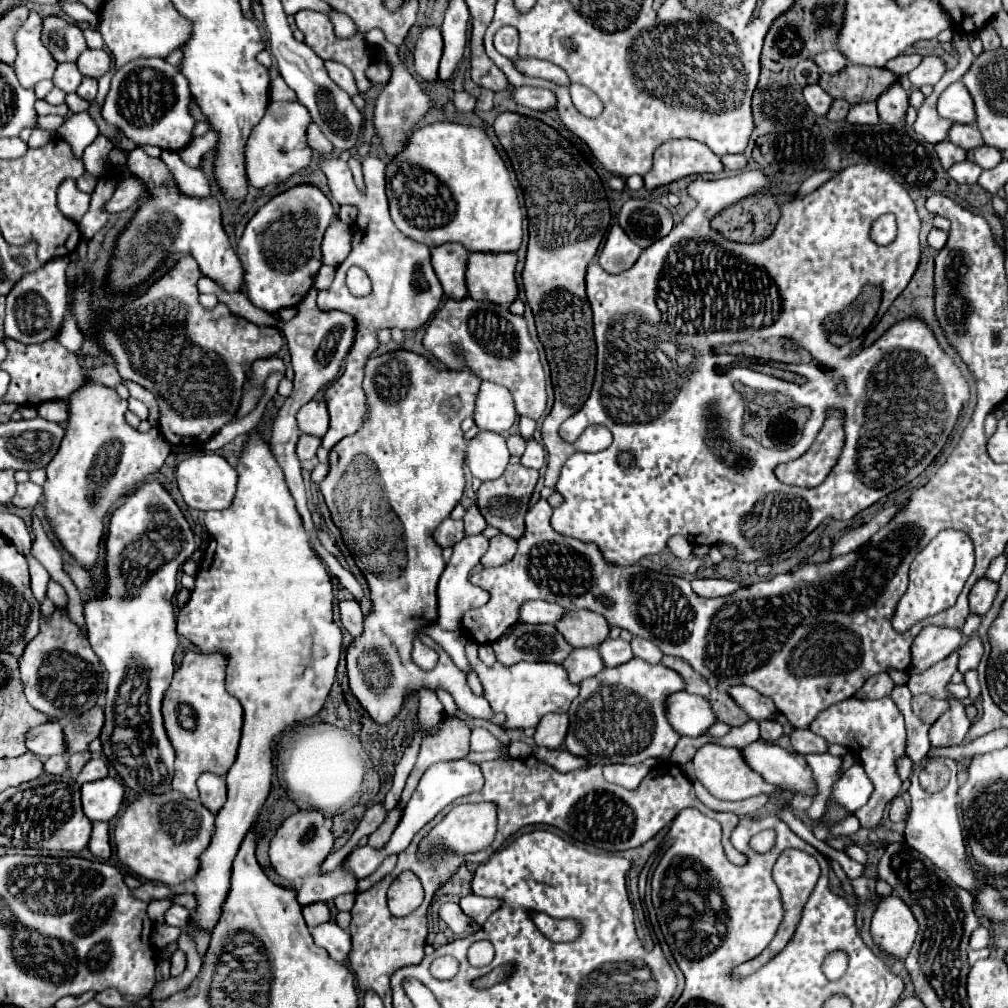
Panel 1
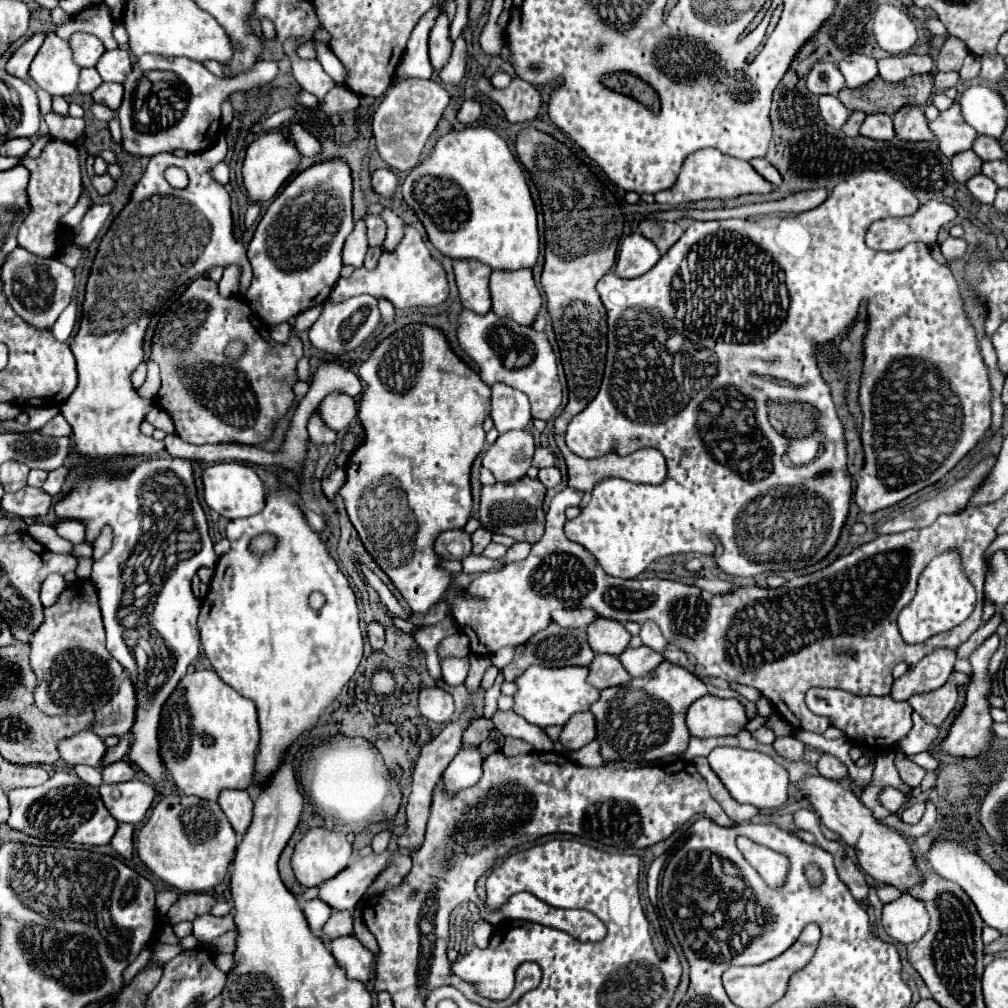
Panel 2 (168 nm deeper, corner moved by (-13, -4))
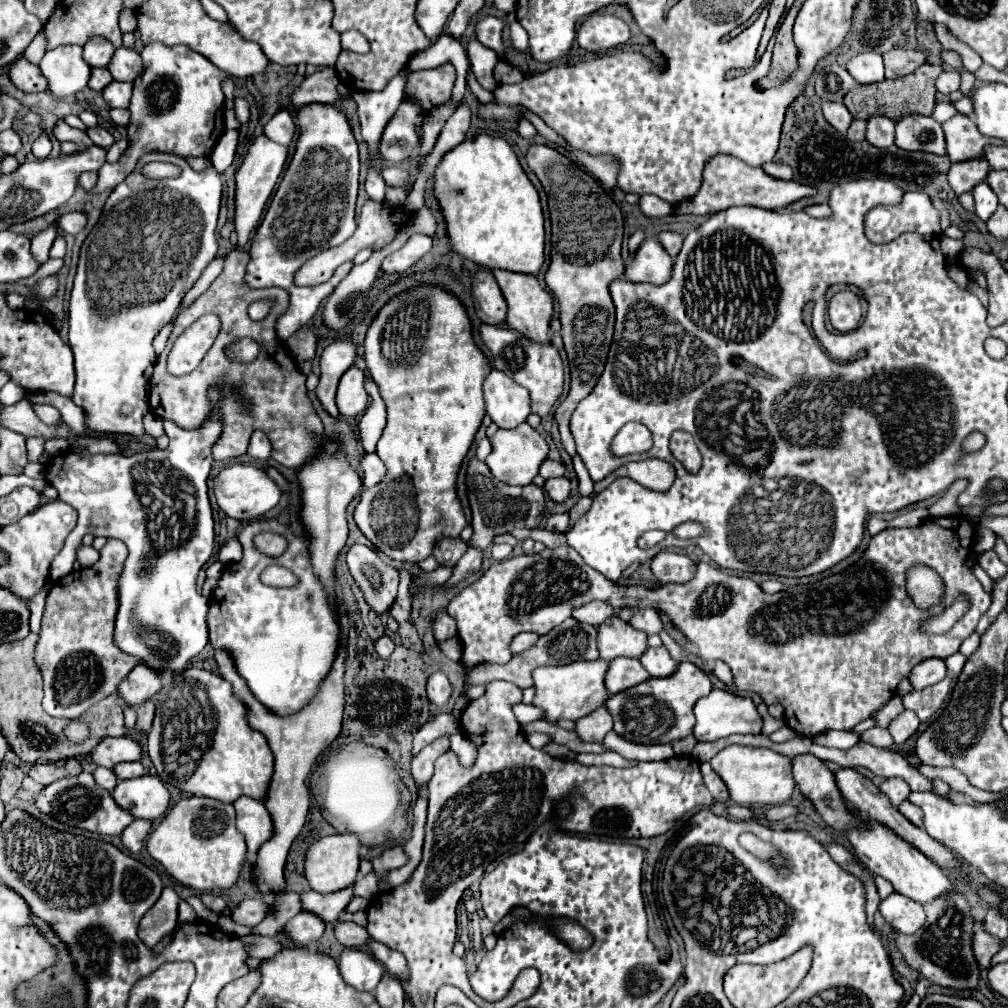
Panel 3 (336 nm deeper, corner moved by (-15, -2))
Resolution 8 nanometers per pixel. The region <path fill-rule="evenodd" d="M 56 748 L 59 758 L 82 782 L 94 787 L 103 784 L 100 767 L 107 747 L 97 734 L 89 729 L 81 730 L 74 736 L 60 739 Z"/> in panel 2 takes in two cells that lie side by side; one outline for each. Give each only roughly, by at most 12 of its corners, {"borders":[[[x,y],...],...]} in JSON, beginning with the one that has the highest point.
{"borders":[[[89,729],[60,739],[59,758],[74,765],[100,768],[107,750]],[[87,765],[71,768],[86,785],[103,784],[101,768]]]}

